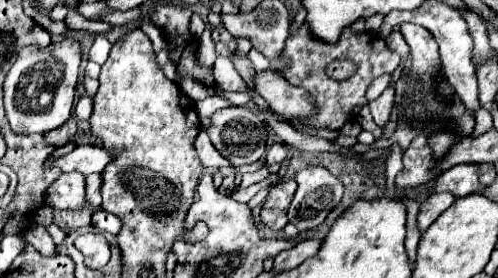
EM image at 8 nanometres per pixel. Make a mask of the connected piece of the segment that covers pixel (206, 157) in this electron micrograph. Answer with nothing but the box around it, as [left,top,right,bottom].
[195,129,229,169]

